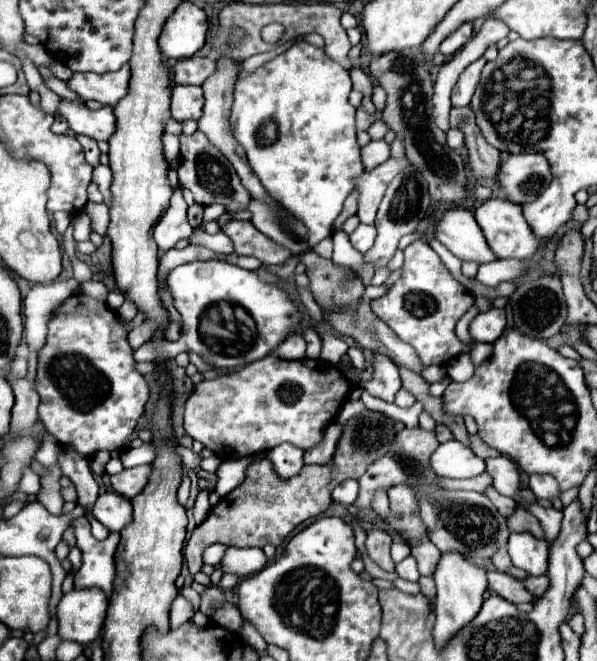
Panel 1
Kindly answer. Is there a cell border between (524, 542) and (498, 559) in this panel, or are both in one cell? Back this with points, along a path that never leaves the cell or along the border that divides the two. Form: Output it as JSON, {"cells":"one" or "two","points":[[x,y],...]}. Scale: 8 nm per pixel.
{"cells":"two","points":[[506,547],[509,556],[511,557],[512,563],[517,568],[524,570],[524,573],[527,573],[528,575]]}

